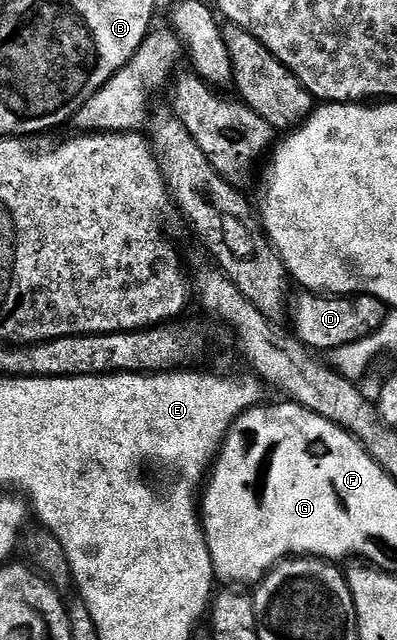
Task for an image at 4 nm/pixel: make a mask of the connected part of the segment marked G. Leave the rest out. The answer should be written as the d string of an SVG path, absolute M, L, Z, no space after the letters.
M283 402L277 407L254 407L233 423L211 464L206 479L208 488L202 491L202 522L212 554L212 570L217 580L225 579L228 585L259 584L277 563L289 557L344 561L348 559L344 551L364 547L364 543L360 543L360 531L336 527L336 523L348 523L348 515L340 511L340 499L332 495L328 479L324 479L328 467L320 467L320 463L328 463L328 459L324 459L328 443L320 443L320 431L336 431L339 424L299 403Z

